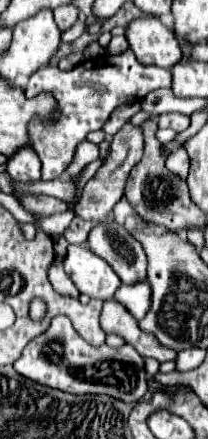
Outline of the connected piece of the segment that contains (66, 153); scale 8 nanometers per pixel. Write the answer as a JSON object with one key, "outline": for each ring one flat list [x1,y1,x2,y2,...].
{"outline":[[126,50,124,54,118,56,106,54,94,60,96,62,86,60,68,72,60,70,58,66,40,68,30,76,24,88,26,98,34,98,42,92,48,92,56,100,56,110,48,118,32,118,28,126,30,144,42,162,42,180,60,178,66,166,72,162,76,146,82,140,86,140,88,132,102,128,104,122,114,112,114,108,128,102,138,102,152,90,170,88,172,82,170,70,140,64,134,58,132,50]]}

